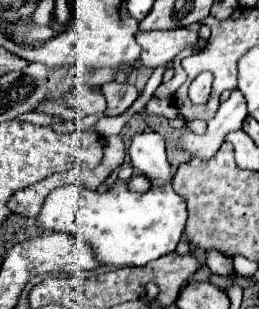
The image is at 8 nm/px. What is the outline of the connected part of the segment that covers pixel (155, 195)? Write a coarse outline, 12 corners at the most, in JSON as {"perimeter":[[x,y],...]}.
{"perimeter":[[171,185],[53,189],[35,227],[101,267],[173,253],[187,203]]}

